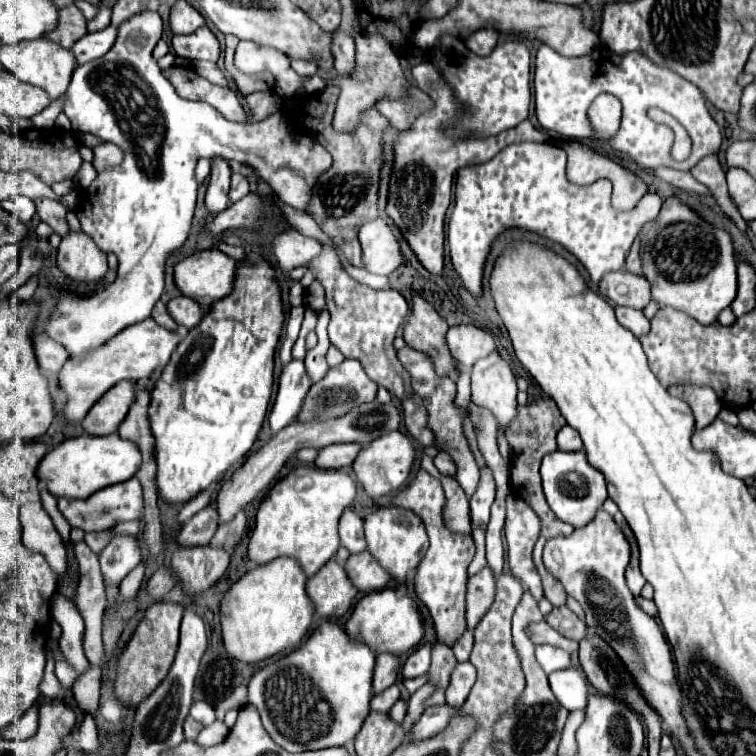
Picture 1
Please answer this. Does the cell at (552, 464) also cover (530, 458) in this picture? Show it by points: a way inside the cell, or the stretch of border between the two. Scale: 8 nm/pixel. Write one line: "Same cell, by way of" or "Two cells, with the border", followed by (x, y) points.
Two cells, with the border (558, 449), (556, 452), (547, 454), (542, 459), (542, 489), (547, 504), (555, 513), (555, 516), (559, 520), (571, 524), (576, 529)

